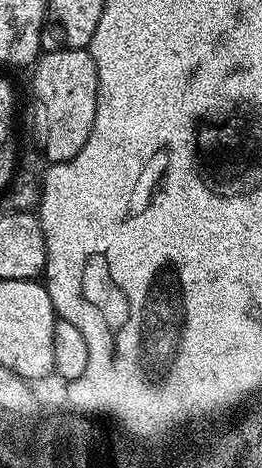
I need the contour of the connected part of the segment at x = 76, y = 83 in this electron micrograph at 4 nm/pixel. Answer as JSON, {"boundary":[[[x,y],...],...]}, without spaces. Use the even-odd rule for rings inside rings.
{"boundary":[[[90,49],[49,50],[34,63],[31,74],[31,126],[35,129],[38,149],[48,163],[68,162],[85,148],[89,132],[93,132],[93,120],[97,116],[97,68],[93,64]]]}

